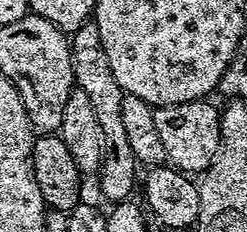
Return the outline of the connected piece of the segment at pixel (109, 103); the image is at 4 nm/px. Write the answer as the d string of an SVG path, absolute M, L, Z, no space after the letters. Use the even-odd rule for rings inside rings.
M88 20L70 35L71 67L75 77L75 86L89 96L89 104L93 104L93 112L97 115L97 128L101 130L103 155L97 171L99 190L108 198L108 203L126 202L137 190L137 163L133 156L133 148L129 148L129 140L125 137L125 128L121 121L121 100L123 89L113 76L113 68L109 68L109 60L103 51L101 34L94 24Z

